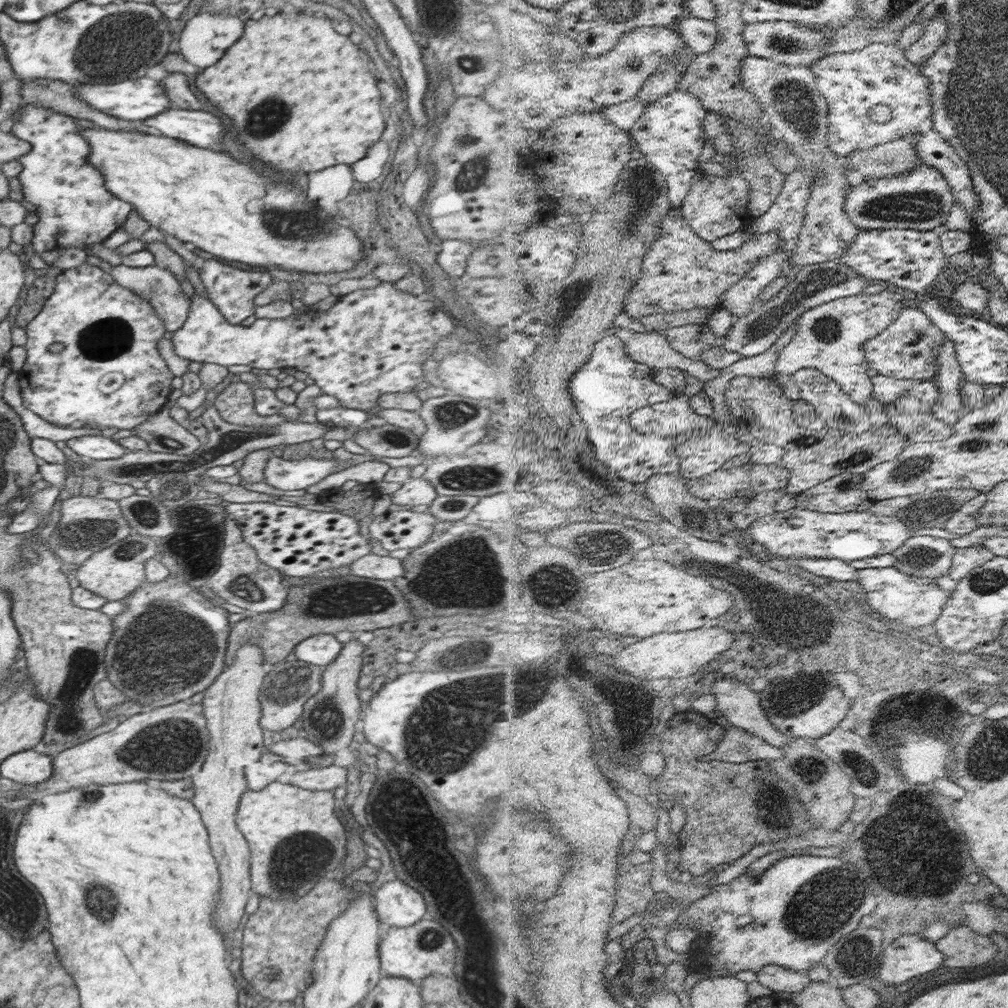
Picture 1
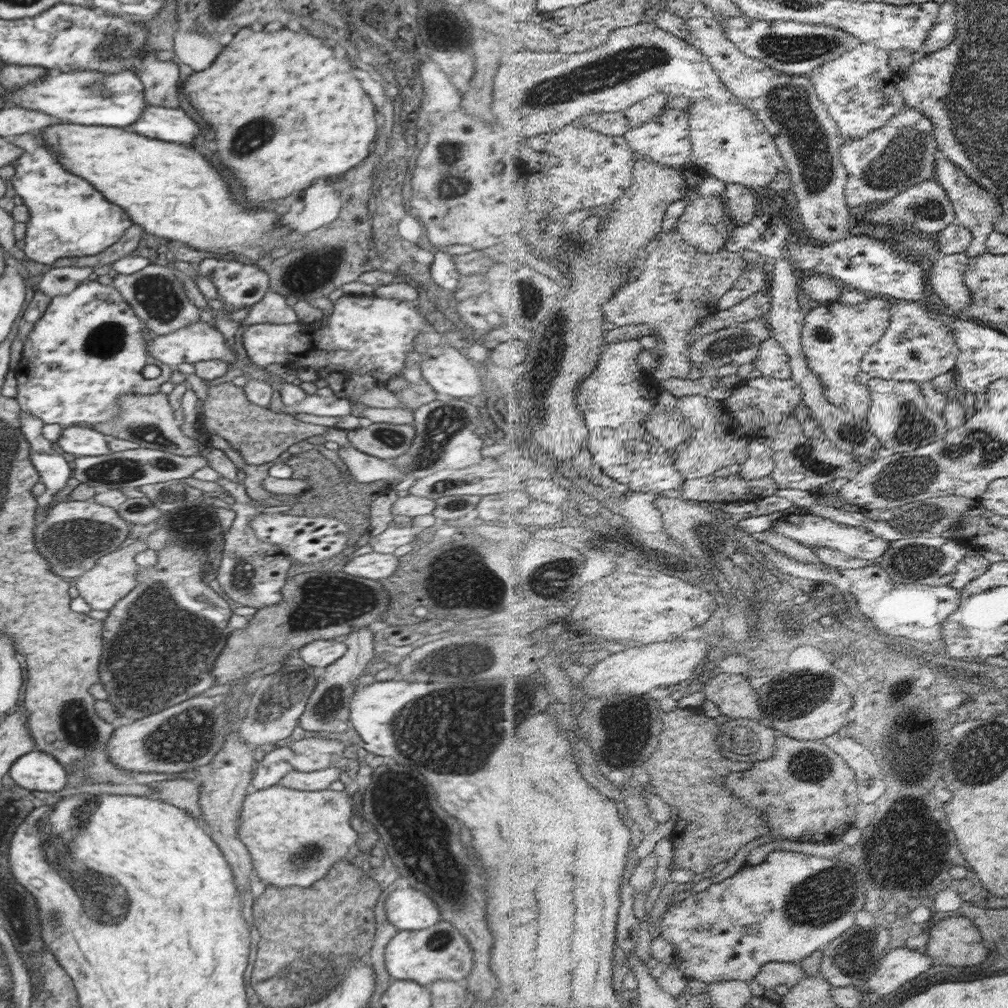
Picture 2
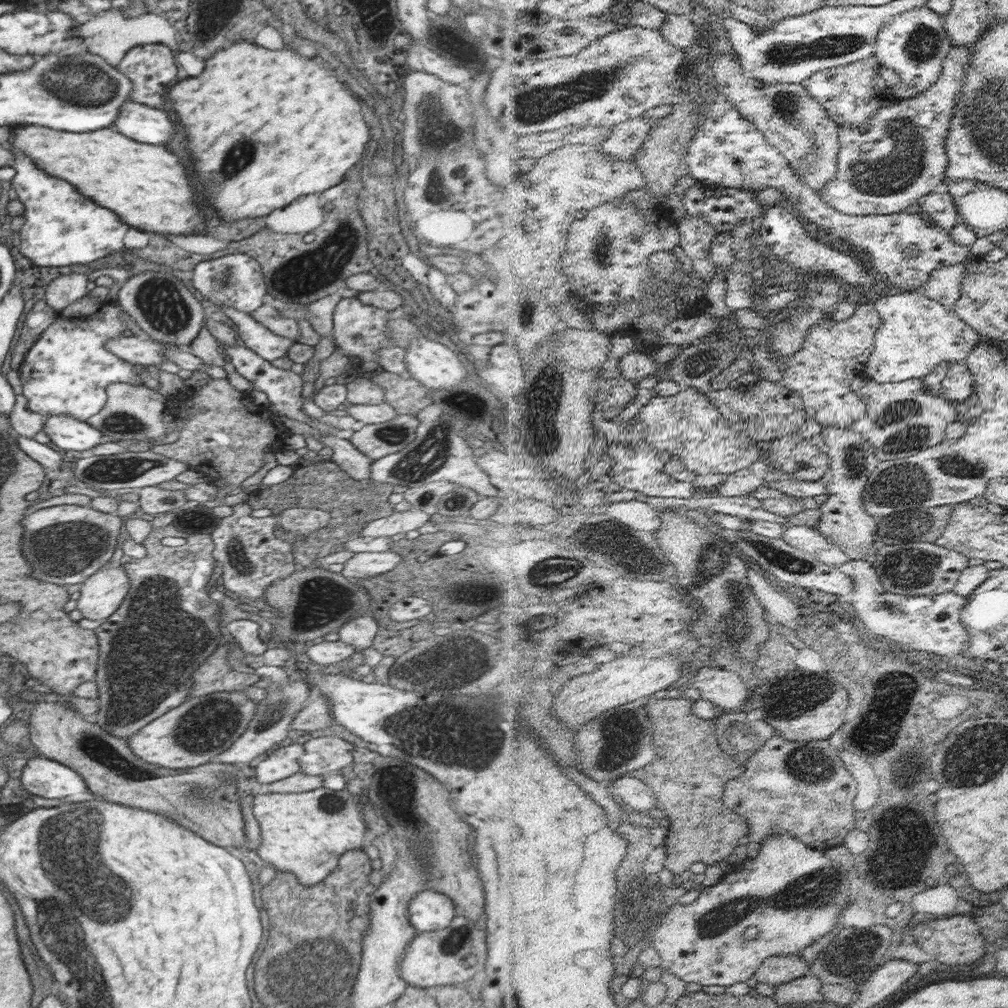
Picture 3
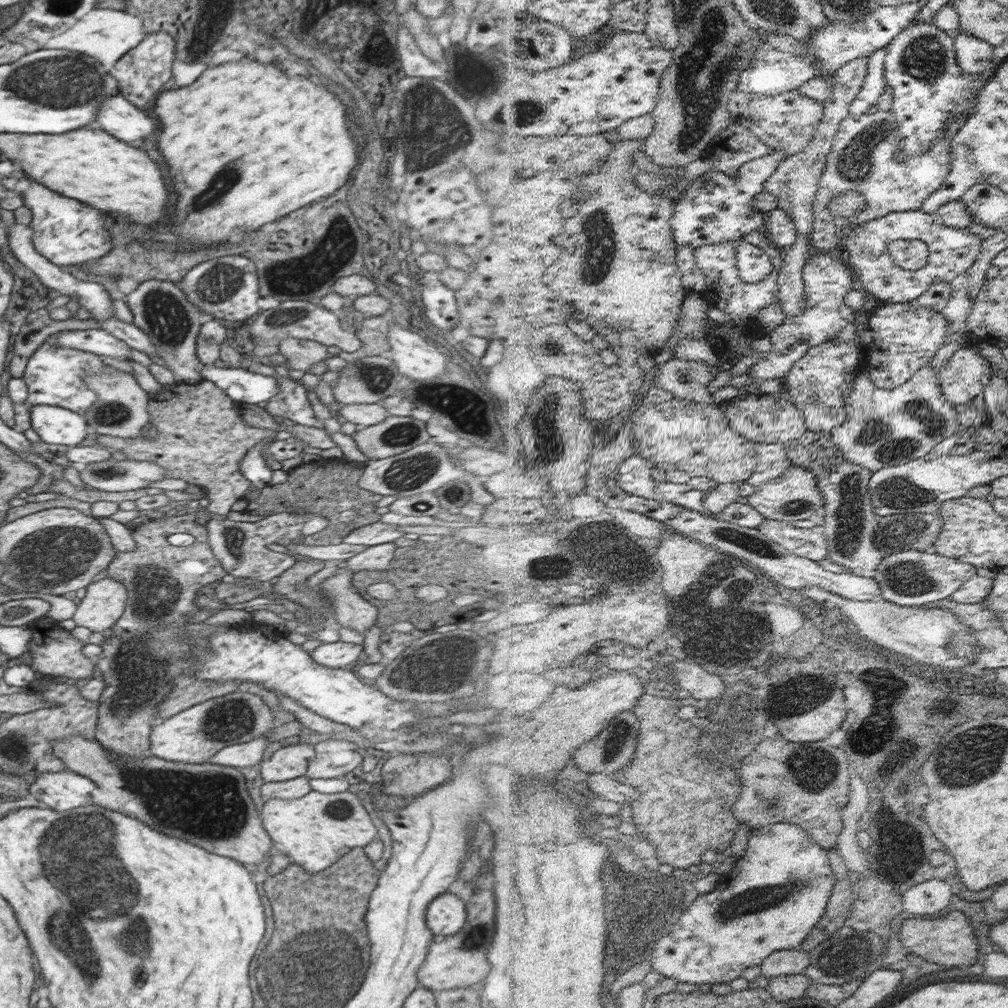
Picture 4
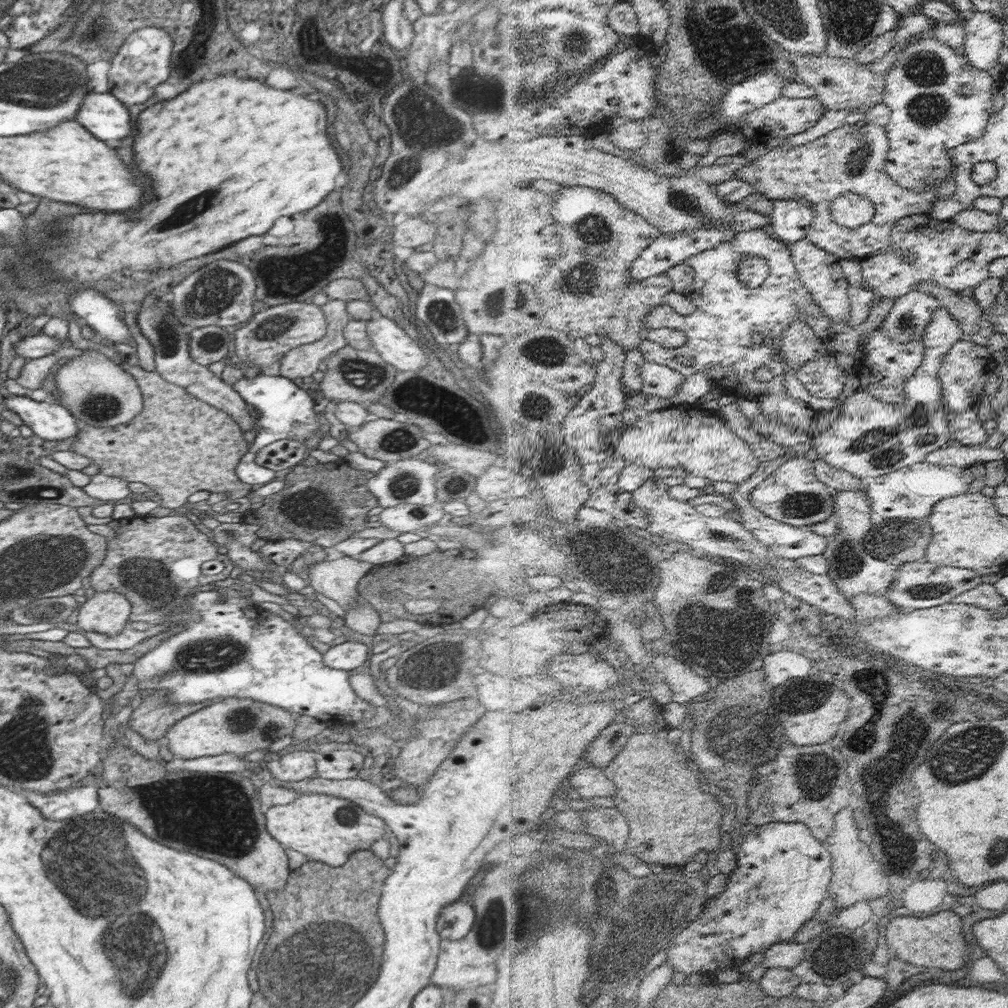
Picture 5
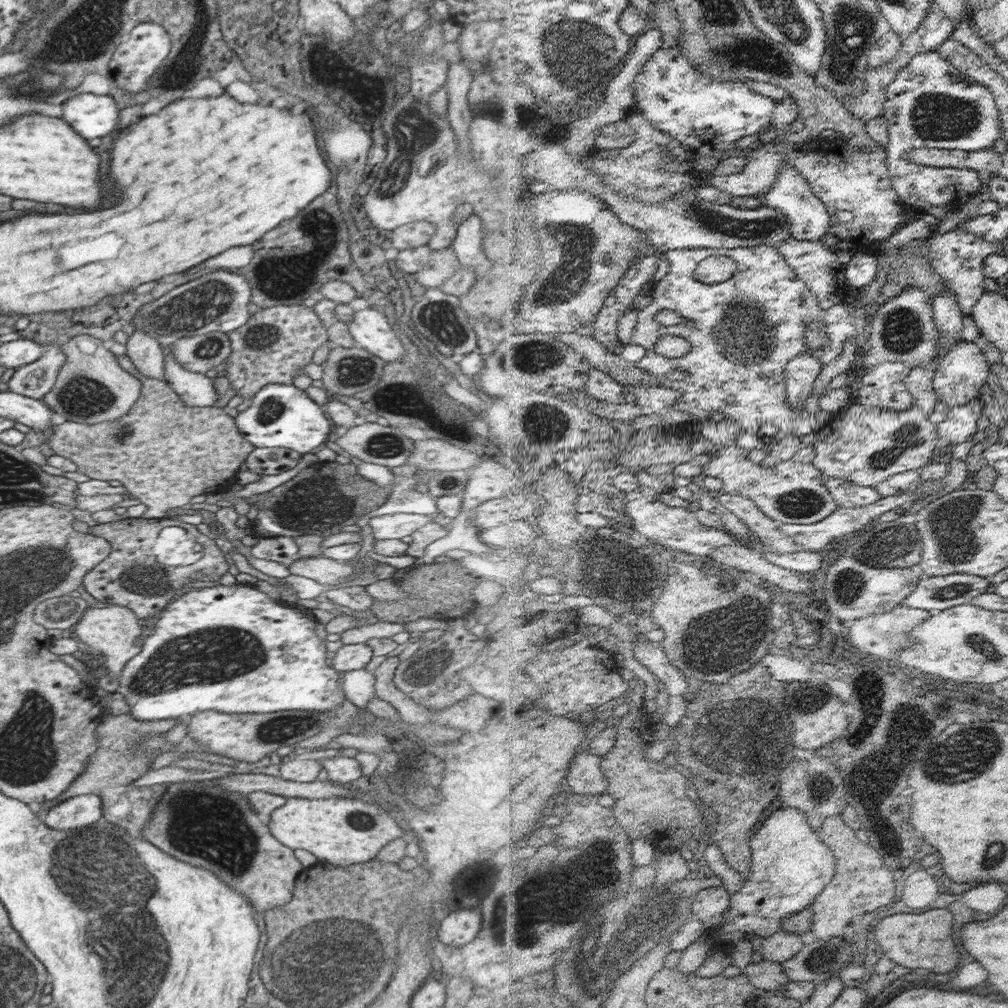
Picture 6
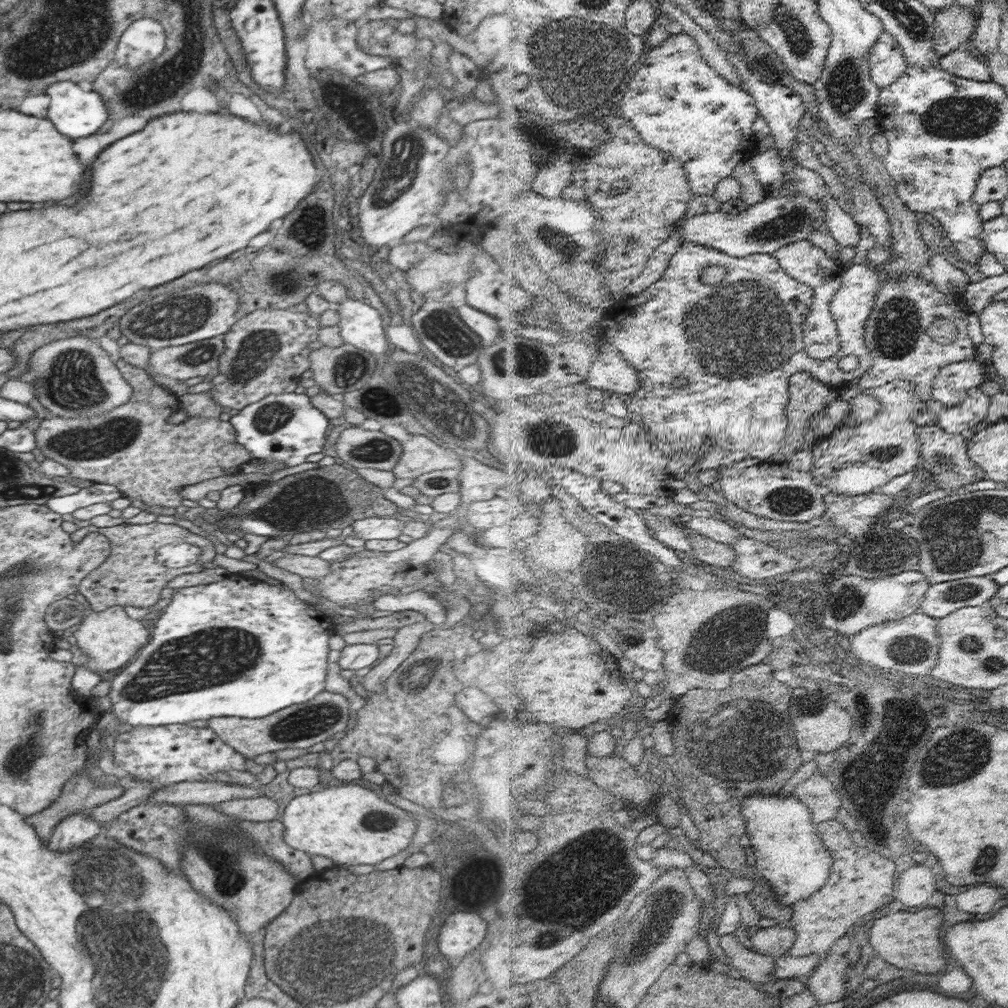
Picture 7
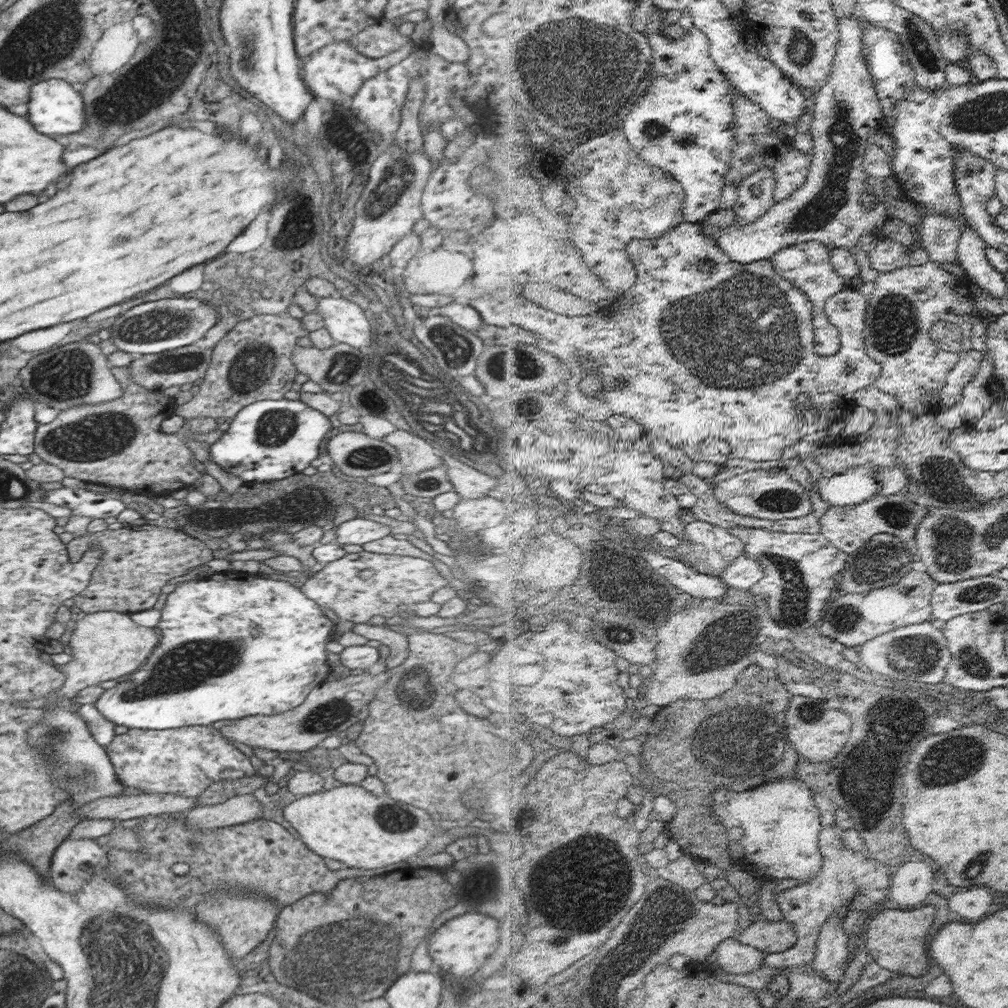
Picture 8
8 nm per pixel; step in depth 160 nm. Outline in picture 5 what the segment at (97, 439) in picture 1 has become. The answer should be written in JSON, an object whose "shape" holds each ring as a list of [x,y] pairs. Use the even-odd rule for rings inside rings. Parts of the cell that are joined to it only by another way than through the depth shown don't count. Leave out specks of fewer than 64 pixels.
{"shape":[[[10,395],[3,400],[4,406],[15,412],[23,424],[29,426],[35,436],[52,442],[59,442],[76,436],[81,423],[74,418],[66,406],[58,402],[36,401],[28,396]]]}

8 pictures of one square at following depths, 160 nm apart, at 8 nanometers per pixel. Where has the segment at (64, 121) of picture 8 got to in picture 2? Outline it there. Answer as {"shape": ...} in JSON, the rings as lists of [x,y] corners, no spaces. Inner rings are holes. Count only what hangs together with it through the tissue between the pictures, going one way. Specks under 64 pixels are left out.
{"shape":[[[148,105],[128,129],[155,140],[192,142],[200,134],[198,124],[186,116],[180,107],[164,108]]]}

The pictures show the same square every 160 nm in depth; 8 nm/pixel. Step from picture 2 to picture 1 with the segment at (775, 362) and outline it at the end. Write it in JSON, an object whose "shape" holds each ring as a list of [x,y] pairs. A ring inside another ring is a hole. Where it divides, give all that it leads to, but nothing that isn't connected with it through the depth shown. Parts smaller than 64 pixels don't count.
{"shape":[[[889,287],[885,291],[868,295],[865,293],[842,297],[832,302],[807,310],[799,319],[796,335],[794,335],[783,349],[778,352],[776,373],[795,375],[806,367],[814,367],[840,383],[851,397],[863,406],[875,398],[875,382],[868,374],[869,362],[867,361],[867,342],[886,332],[903,314],[903,310],[910,306],[912,296],[907,292]]]}

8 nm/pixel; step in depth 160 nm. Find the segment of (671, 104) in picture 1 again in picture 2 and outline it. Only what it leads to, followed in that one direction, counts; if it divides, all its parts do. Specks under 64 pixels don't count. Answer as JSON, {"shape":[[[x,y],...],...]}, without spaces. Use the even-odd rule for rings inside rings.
{"shape":[[[668,106],[654,117],[652,122],[640,125],[638,129],[624,133],[634,151],[664,166],[672,166],[678,170],[690,170],[694,156],[694,141],[690,131],[691,116],[689,109],[669,108]]]}

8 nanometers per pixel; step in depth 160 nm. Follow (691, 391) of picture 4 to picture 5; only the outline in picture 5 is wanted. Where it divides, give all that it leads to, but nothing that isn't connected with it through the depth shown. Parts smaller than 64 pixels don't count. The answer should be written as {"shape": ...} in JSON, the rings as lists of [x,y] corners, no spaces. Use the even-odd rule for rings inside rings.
{"shape":[[[647,360],[642,363],[639,370],[643,381],[642,391],[665,399],[674,396],[674,392],[677,395],[679,388],[687,379],[685,374],[678,372],[675,368],[654,361]]]}

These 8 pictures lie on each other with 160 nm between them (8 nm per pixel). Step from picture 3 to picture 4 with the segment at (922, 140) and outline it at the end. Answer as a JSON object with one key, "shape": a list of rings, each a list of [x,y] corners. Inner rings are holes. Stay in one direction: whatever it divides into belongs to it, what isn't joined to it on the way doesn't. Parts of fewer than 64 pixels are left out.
{"shape":[[[957,32],[954,41],[958,63],[967,75],[976,77],[989,68],[996,70],[998,64],[994,62],[995,47],[987,40],[968,33]],[[875,110],[864,115],[850,115],[841,125],[836,136],[836,144],[834,150],[830,153],[830,160],[828,160],[828,170],[824,172],[824,178],[822,178],[821,187],[818,191],[816,200],[816,220],[814,221],[814,230],[812,231],[811,244],[816,249],[832,250],[836,248],[842,248],[842,242],[840,242],[839,235],[842,234],[841,230],[847,228],[847,226],[853,226],[856,224],[867,224],[871,220],[887,216],[892,212],[907,212],[918,209],[924,209],[924,204],[935,192],[938,192],[943,184],[947,182],[950,175],[950,146],[948,140],[942,137],[932,151],[928,153],[922,153],[923,155],[916,154],[916,157],[908,156],[908,159],[904,160],[900,157],[900,153],[904,152],[904,138],[900,137],[900,126],[898,116],[895,115],[895,111],[882,112],[881,110]],[[851,190],[862,191],[862,194],[866,196],[868,200],[868,209],[854,215],[854,217],[838,217],[837,215],[831,215],[830,204],[834,198],[838,198],[840,194],[846,194],[846,191]]]}

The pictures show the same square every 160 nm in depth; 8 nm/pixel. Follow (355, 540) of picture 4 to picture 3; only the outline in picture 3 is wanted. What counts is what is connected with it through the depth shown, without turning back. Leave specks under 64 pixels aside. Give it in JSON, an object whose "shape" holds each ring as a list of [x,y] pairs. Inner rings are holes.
{"shape":[[[411,508],[401,513],[394,511],[392,515],[366,523],[359,534],[362,537],[368,536],[371,539],[379,536],[396,536],[396,534],[402,534],[402,532],[407,533],[410,530],[416,530],[416,528],[424,526],[424,522],[430,519],[430,516],[424,514],[424,511]]]}

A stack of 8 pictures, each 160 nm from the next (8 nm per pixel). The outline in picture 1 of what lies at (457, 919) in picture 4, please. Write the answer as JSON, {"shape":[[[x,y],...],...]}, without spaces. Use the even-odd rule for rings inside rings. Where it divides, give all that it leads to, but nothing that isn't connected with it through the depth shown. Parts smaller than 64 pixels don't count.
{"shape":[[[400,879],[388,881],[375,892],[375,911],[380,922],[408,929],[420,919],[428,917],[421,892]]]}

